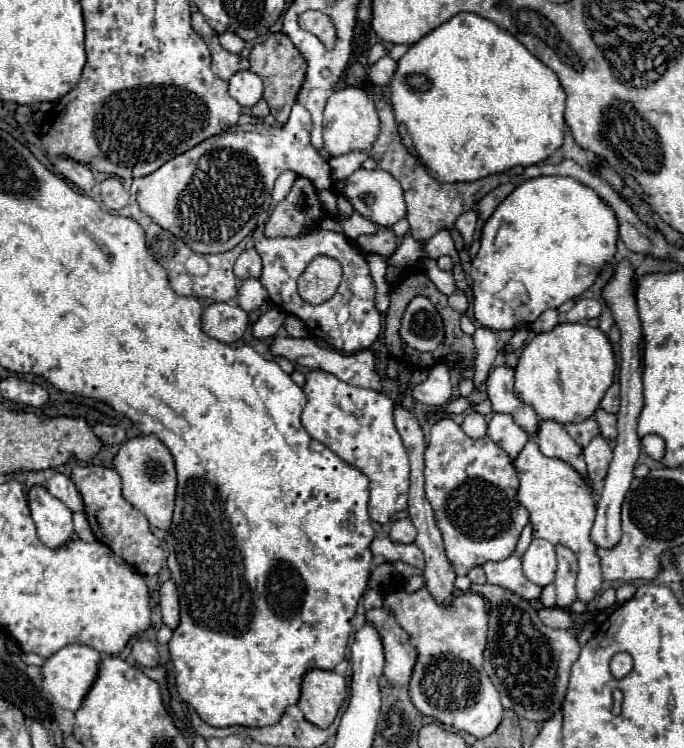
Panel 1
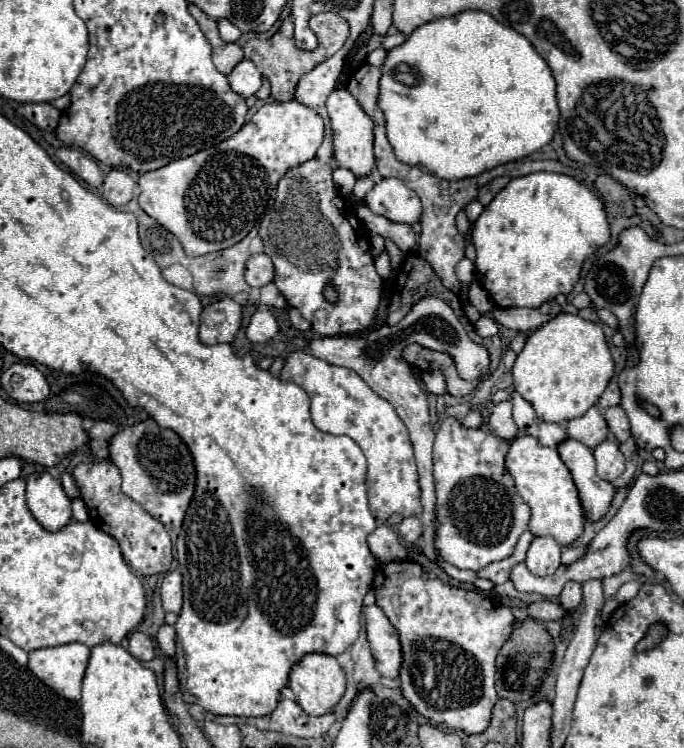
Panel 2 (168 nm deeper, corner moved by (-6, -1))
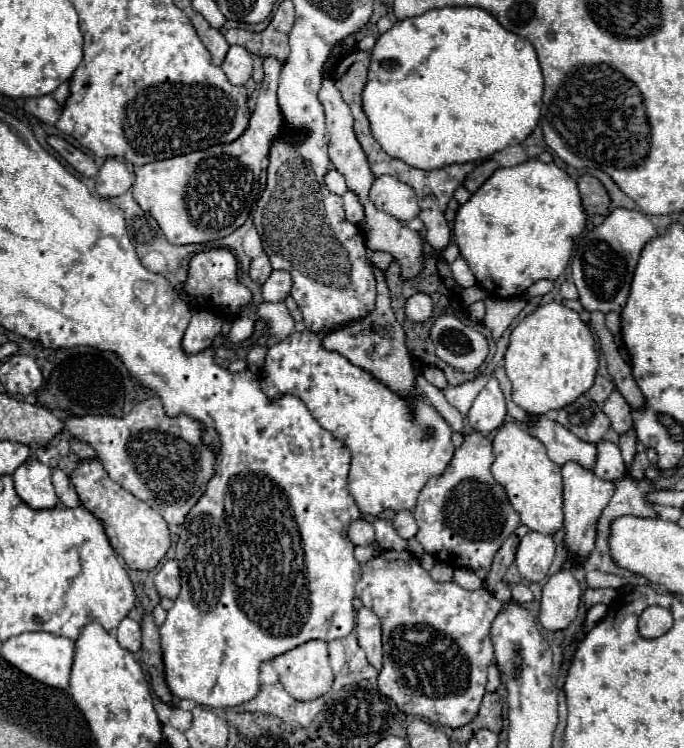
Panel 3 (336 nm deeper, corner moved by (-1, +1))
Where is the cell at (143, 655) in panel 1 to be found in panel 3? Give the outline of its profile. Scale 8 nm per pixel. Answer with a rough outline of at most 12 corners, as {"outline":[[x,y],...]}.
{"outline":[[126,617],[116,639],[132,653],[142,647],[142,631],[134,619]]}

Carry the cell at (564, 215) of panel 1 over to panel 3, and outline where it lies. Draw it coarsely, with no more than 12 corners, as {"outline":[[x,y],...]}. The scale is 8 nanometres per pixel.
{"outline":[[494,171],[454,239],[494,299],[556,281],[586,229],[578,185]]}

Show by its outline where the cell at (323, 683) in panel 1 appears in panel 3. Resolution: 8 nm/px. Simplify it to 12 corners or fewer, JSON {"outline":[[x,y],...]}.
{"outline":[[308,641],[270,665],[298,701],[334,683],[324,641]]}

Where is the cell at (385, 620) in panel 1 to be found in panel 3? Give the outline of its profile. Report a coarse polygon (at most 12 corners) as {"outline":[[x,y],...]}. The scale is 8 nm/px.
{"outline":[[358,609],[358,645],[382,669],[382,629],[372,609]]}

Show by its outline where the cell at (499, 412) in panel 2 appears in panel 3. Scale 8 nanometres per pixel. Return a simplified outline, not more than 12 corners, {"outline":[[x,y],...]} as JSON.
{"outline":[[498,379],[472,403],[474,431],[492,433],[504,425],[506,401]]}

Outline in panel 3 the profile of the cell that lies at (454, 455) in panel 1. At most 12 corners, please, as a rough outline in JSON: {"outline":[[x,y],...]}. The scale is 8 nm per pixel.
{"outline":[[464,435],[414,509],[438,561],[490,569],[520,517]]}

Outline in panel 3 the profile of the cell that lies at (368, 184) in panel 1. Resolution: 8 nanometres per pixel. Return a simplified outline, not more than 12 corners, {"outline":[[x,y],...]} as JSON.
{"outline":[[390,175],[370,189],[376,209],[406,223],[420,213],[414,189]]}

